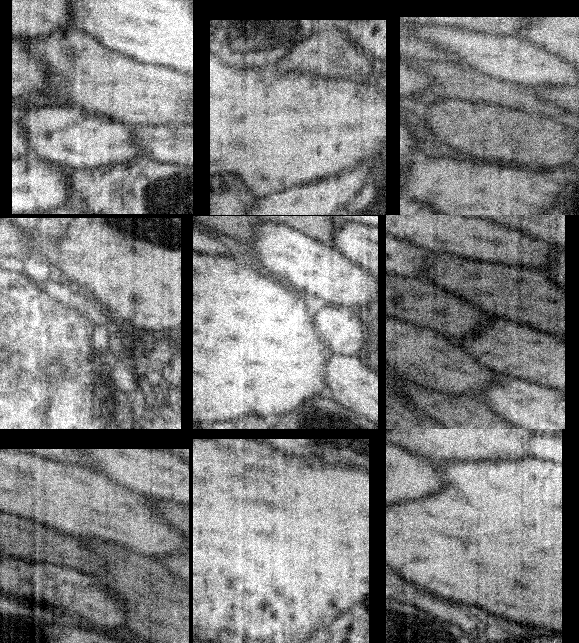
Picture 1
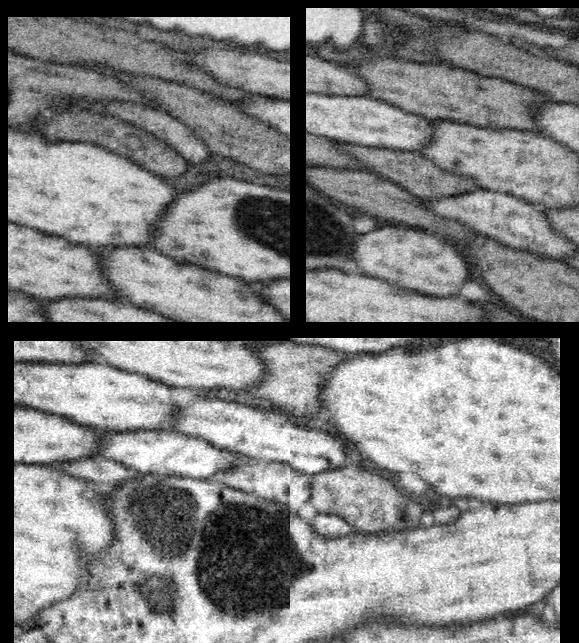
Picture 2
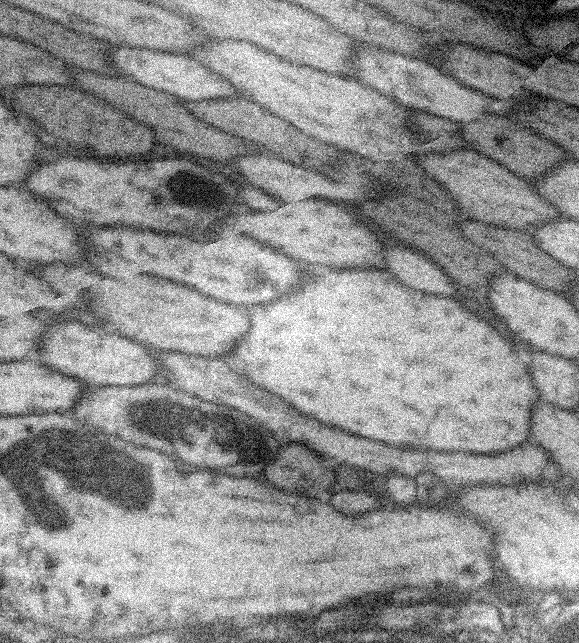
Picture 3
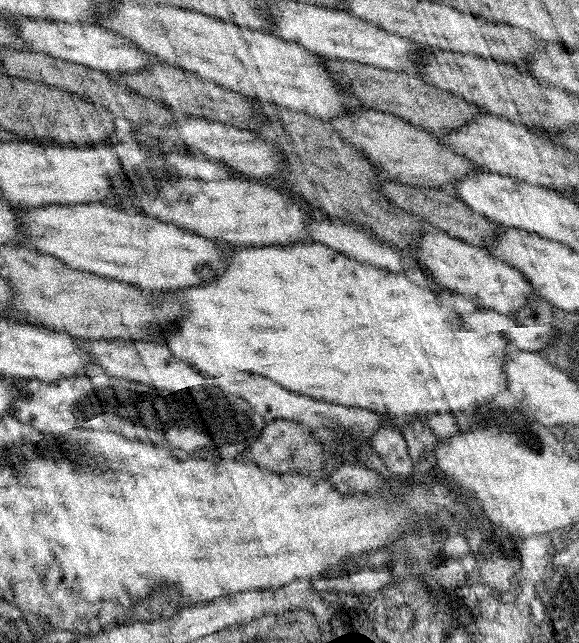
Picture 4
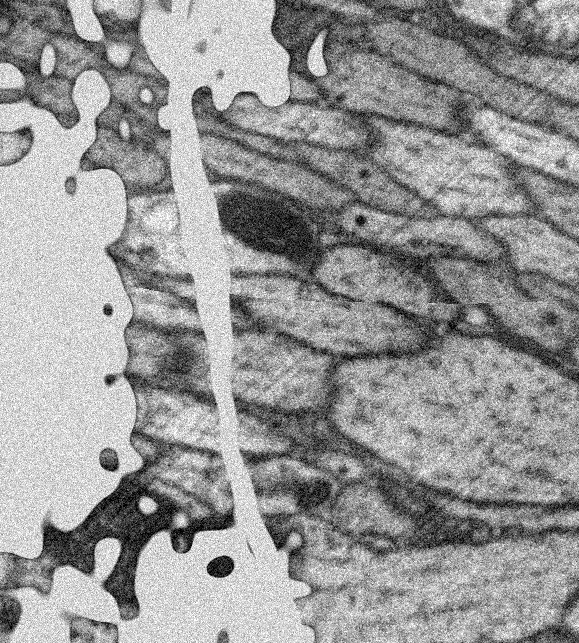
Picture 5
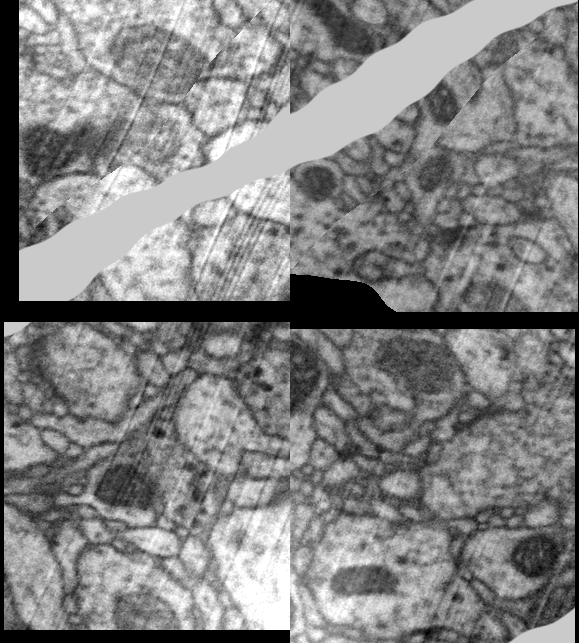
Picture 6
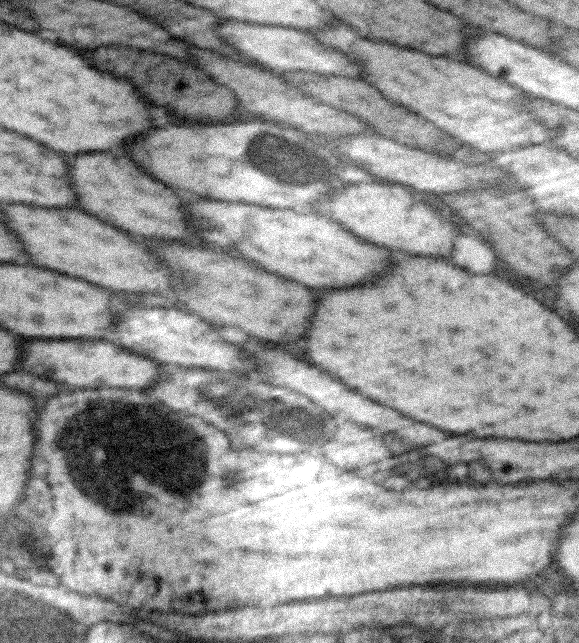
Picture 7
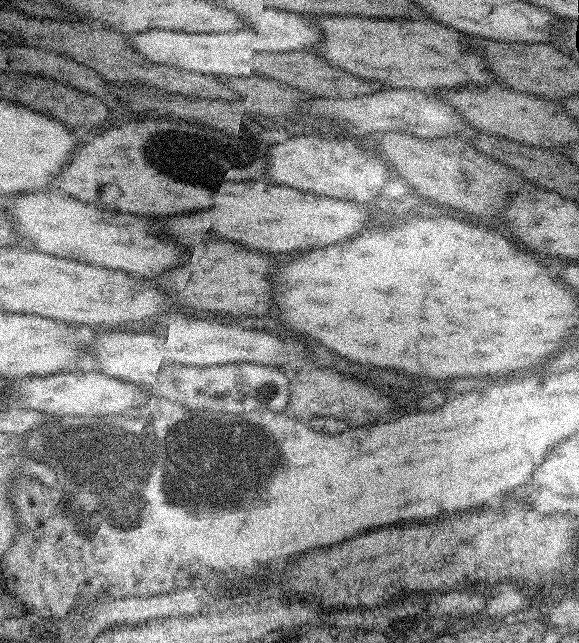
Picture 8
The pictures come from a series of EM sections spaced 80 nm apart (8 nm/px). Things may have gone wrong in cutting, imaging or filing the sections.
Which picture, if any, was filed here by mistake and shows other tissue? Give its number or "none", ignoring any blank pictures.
6

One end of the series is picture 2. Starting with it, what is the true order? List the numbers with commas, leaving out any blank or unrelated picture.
2, 8, 5, 7, 3, 4, 1

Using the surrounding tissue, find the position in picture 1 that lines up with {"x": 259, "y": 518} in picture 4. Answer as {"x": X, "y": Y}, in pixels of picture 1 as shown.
{"x": 315, "y": 117}

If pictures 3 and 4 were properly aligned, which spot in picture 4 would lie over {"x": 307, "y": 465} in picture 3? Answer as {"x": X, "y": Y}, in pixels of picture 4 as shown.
{"x": 302, "y": 438}

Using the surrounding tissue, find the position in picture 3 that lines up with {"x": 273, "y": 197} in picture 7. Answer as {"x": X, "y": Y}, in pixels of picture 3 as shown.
{"x": 196, "y": 230}

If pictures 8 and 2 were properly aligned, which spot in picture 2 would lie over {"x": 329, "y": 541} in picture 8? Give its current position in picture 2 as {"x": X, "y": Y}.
{"x": 324, "y": 642}

